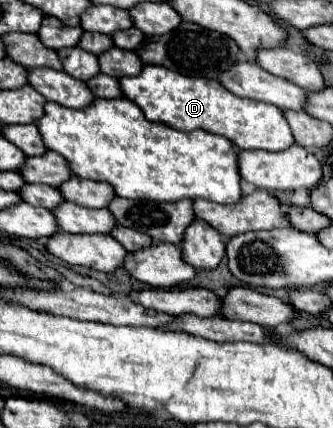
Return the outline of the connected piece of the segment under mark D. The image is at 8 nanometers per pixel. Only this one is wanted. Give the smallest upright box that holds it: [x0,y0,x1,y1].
[118,65,294,151]

